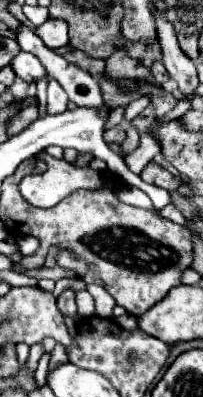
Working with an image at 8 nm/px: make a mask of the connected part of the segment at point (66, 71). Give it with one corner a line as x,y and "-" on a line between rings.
20,25
20,31
16,37
18,37
22,51
28,51
40,59
48,77
56,79
62,85
62,89
68,93
68,99
72,103
76,103
78,107
100,107
100,111
104,111
102,91
100,91
98,81
92,75
88,75
80,67
68,63
56,51
48,49
42,43
42,39
34,35
32,29

